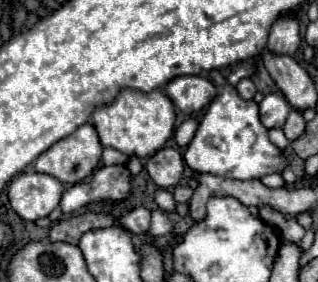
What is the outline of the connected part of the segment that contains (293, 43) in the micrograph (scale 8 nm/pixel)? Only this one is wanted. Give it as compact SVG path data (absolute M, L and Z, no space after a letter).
M284 16L280 18L272 30L270 30L270 38L268 38L268 46L266 50L270 54L276 56L294 56L296 50L300 46L300 36L298 36L298 18L296 16Z

